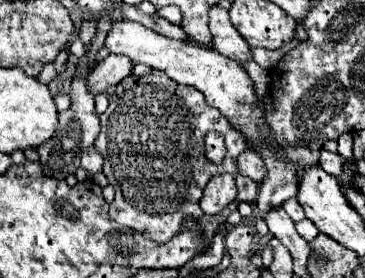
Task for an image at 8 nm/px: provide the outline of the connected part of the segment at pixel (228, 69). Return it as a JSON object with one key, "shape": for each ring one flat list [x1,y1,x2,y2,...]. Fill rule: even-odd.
{"shape":[[120,19,120,21,112,23,112,27,106,35,104,47,110,53,128,55,136,63,150,65,152,69,166,73,176,83,196,87,198,91,204,93,208,105,220,109,220,113,232,125,240,127,240,131,246,137,250,137,250,139,252,137,268,137,268,127,264,125,262,111,258,107,254,107,254,103,256,103,254,85,252,85,248,73,244,71,244,67,240,67,236,61,216,53,214,49,180,43,180,41,162,37,162,35,156,35,154,31,148,31,144,25,140,25,136,21,128,21,128,19]]}

